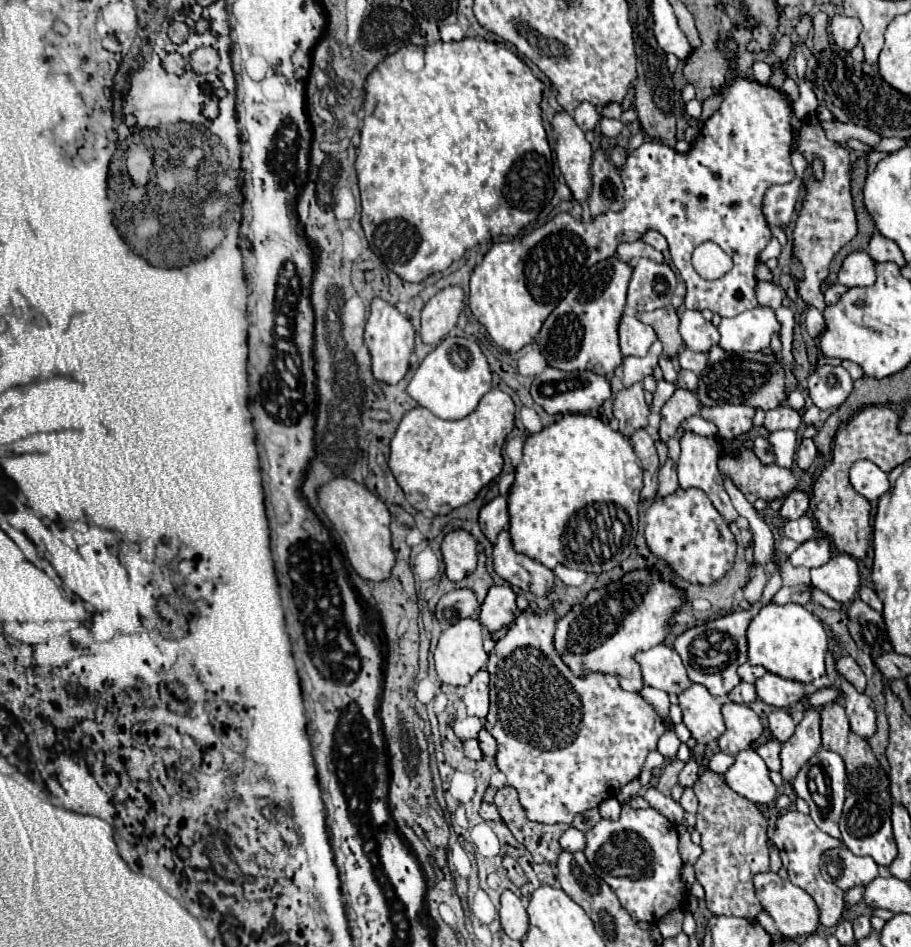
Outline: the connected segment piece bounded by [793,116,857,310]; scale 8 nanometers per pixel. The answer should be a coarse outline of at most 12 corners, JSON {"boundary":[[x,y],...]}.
{"boundary":[[803,120],[797,148],[819,156],[793,228],[805,278],[797,288],[825,310],[821,284],[857,234],[845,146]]}

